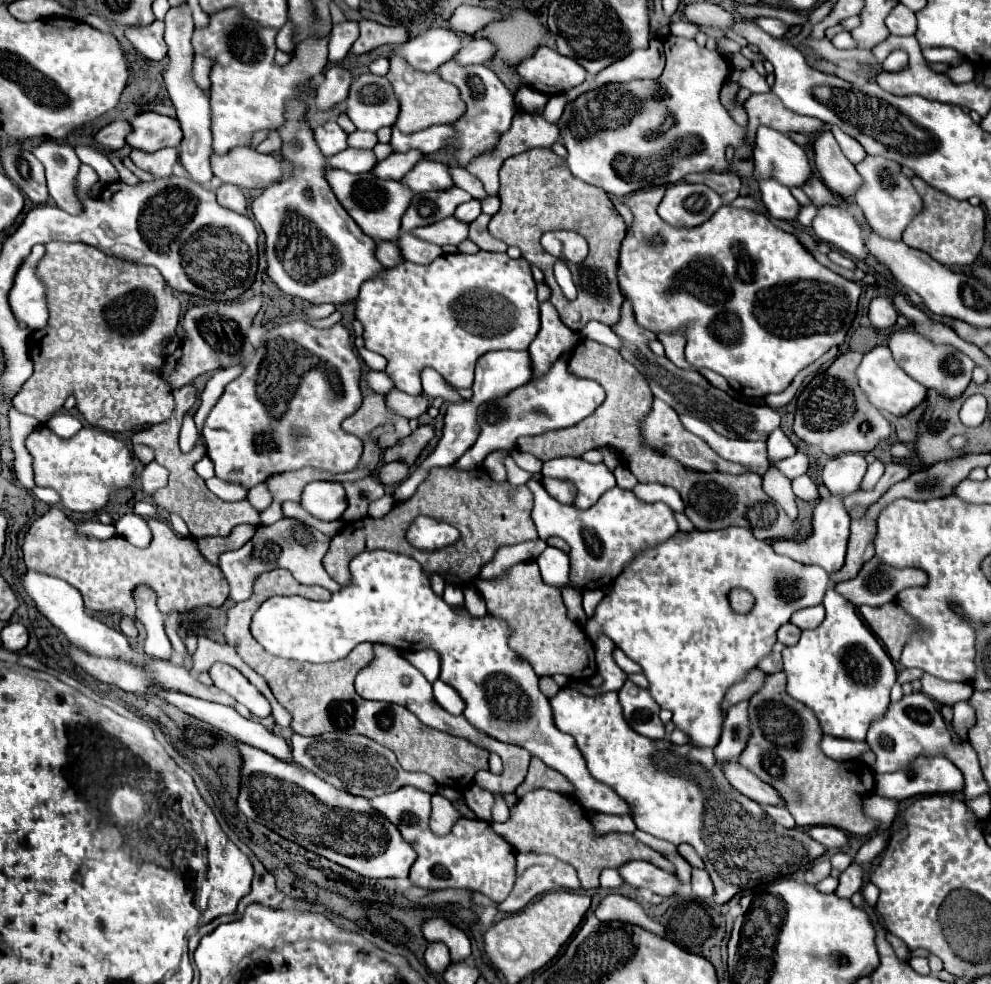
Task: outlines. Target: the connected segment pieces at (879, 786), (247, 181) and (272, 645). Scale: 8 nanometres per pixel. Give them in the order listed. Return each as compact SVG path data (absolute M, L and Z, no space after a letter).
M943 756L919 758L913 776L905 772L877 774L873 794L889 800L905 800L921 794L953 794L963 790L963 774Z
M233 148L229 154L211 154L213 174L225 184L237 184L241 188L265 188L271 182L281 178L281 172L287 168L275 156L263 156L251 148Z
M387 550L361 552L351 560L351 584L335 592L329 602L315 602L303 596L273 596L265 600L259 606L259 610L253 614L251 634L269 654L279 658L291 658L297 662L335 662L345 658L361 642L387 644L403 652L433 648L441 656L439 678L461 694L461 698L465 700L463 716L473 728L477 728L479 732L499 742L521 746L529 750L531 756L541 758L549 768L557 770L573 784L575 788L573 796L583 808L603 812L603 814L617 814L617 816L631 814L629 804L623 802L623 798L619 798L609 786L605 786L603 782L595 780L589 774L585 766L585 758L579 752L573 736L557 730L549 700L541 694L537 686L539 678L535 676L533 668L507 646L509 626L503 620L497 620L491 616L471 618L465 608L459 612L449 608L443 602L443 598L433 594L429 586L429 578L423 574L419 562L415 562L409 556L387 552Z

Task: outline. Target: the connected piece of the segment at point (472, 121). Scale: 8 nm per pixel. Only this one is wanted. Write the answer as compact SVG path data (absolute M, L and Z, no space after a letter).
M445 62L437 68L437 74L449 82L455 84L461 90L461 100L465 102L467 110L465 114L455 122L457 126L457 138L449 142L449 150L453 152L453 158L459 166L467 166L471 158L481 156L489 150L493 150L501 138L511 126L511 120L515 116L515 102L513 94L507 90L507 86L483 64L477 66L457 66L455 62Z

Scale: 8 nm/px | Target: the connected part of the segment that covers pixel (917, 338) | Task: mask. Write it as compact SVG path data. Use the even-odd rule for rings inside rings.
M897 330L889 338L889 350L893 354L893 360L911 378L921 382L925 388L935 388L941 396L959 398L965 392L965 388L969 386L969 382L971 382L971 372L973 372L975 364L973 364L973 360L969 360L965 354L961 354L953 346L935 346L917 332Z

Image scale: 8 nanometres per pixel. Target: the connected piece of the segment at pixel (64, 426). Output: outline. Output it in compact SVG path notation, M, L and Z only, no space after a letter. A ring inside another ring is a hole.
M57 412L57 414L53 414L53 416L45 422L45 426L49 426L51 430L55 430L55 434L57 434L59 438L63 438L63 440L73 438L73 436L83 428L83 424L81 424L73 414L69 414L69 412Z

